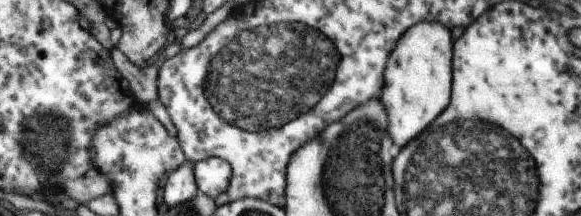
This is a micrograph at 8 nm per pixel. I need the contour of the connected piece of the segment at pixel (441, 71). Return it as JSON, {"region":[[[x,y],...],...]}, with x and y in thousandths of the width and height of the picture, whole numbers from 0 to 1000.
{"region":[[[721,102],[701,134],[673,236],[661,324],[657,477],[666,500],[670,630],[697,676],[773,491],[778,407],[776,148],[757,102]]]}

